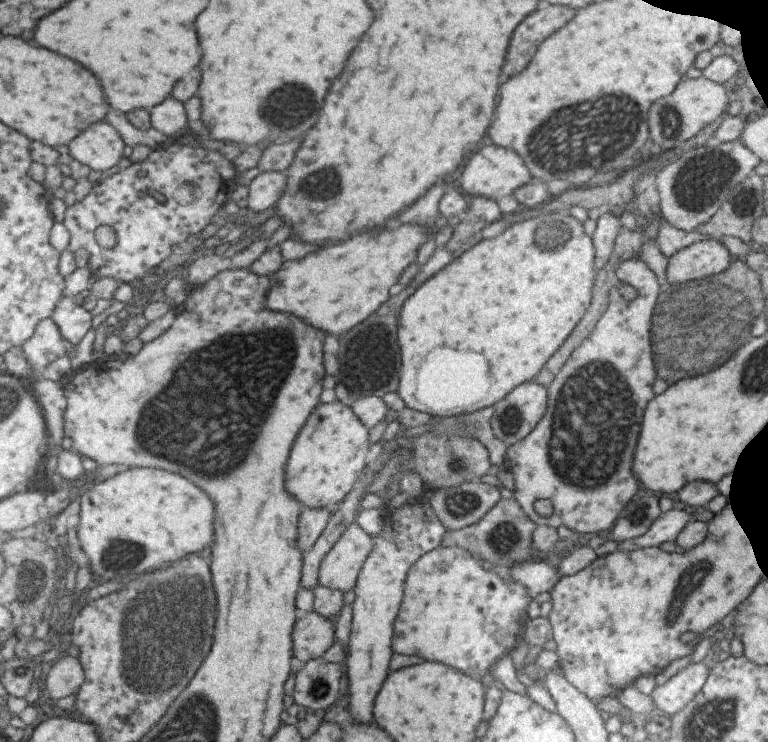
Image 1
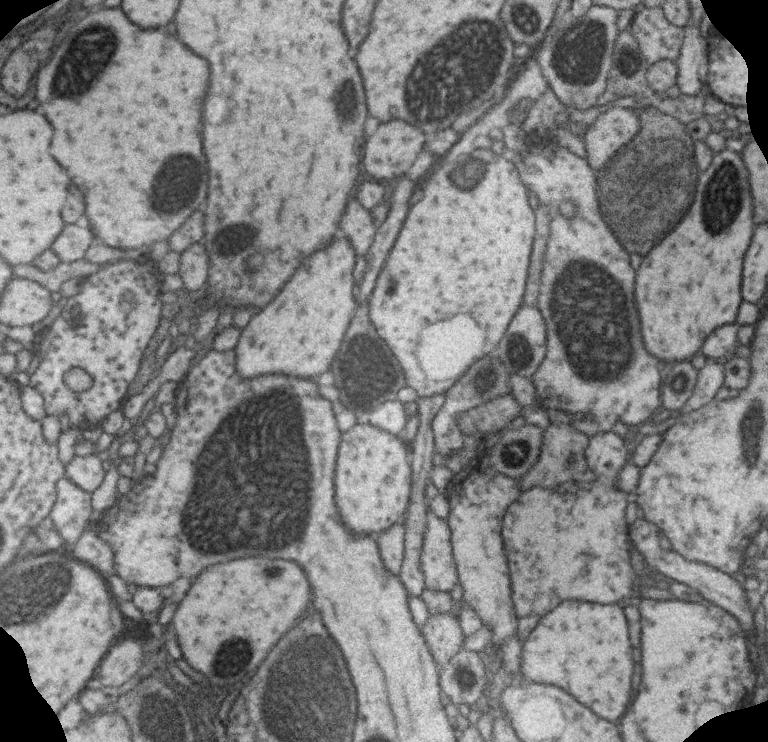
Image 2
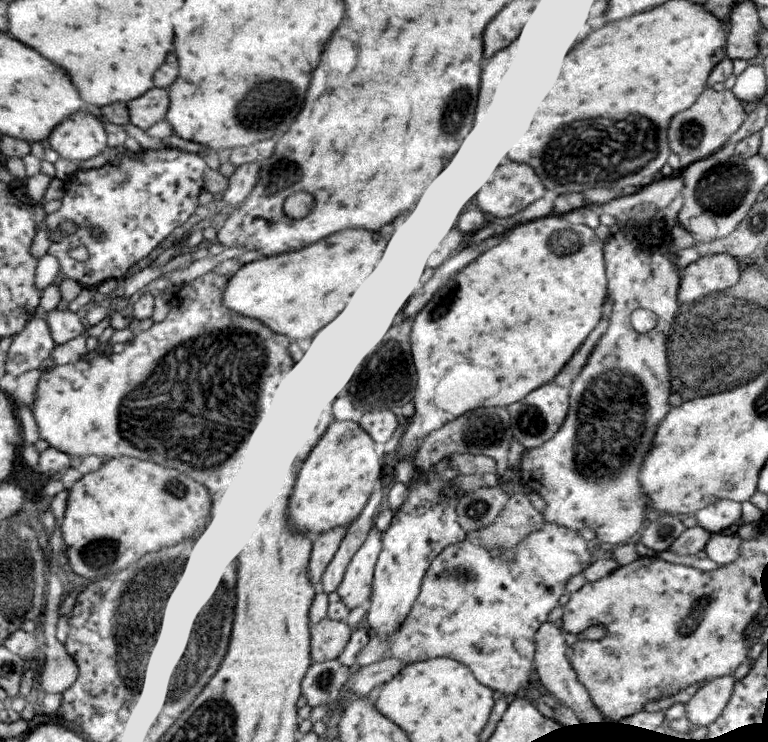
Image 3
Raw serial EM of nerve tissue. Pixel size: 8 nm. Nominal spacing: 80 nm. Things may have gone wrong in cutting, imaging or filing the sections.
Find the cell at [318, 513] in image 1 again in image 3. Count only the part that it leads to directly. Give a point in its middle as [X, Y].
[325, 545]

